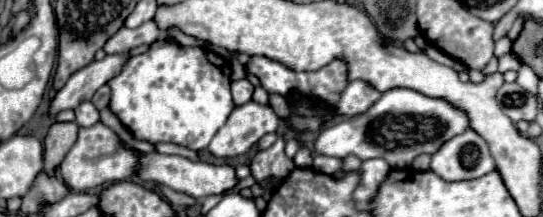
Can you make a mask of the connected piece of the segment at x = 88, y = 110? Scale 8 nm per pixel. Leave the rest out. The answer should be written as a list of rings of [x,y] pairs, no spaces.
[[[83,101],[75,109],[75,113],[77,113],[75,121],[77,121],[79,127],[91,127],[91,125],[95,125],[99,121],[99,111],[95,109],[95,105],[91,101]]]

